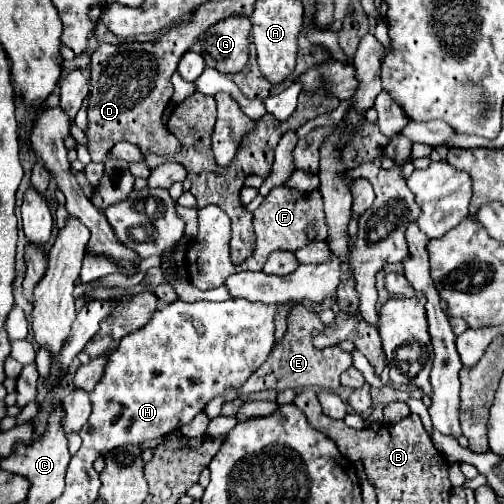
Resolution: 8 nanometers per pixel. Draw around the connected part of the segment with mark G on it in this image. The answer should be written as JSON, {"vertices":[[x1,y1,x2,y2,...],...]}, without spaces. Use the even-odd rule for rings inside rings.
{"vertices":[[230,16,210,26,200,36,200,52,208,66,222,74,236,74,248,62,250,20,246,16]]}

